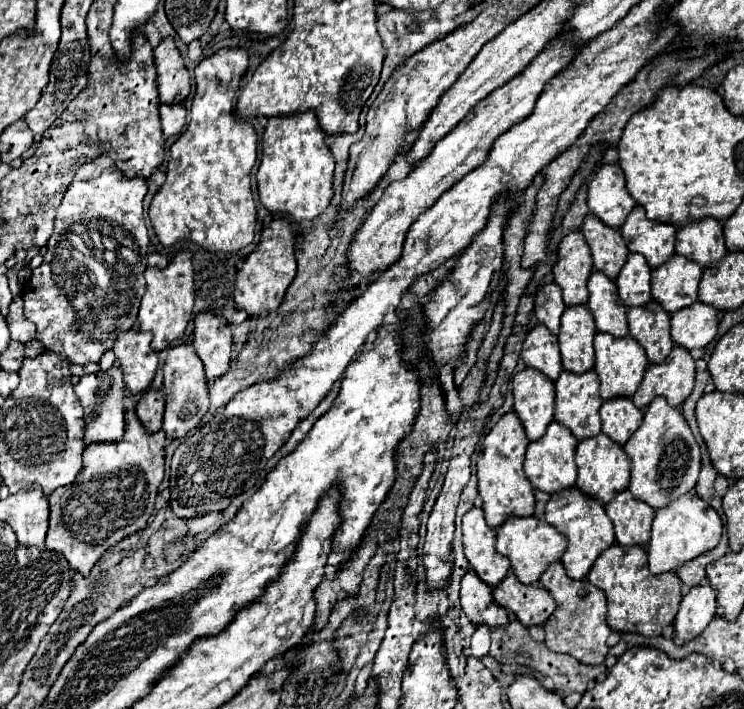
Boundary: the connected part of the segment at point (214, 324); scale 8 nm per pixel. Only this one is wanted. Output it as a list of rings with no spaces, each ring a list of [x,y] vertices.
[[[210,312],[196,314],[192,344],[206,368],[208,380],[226,374],[232,352],[232,332],[224,318]]]

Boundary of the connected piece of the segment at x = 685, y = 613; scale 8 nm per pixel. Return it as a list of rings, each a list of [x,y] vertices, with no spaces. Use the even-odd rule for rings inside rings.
[[[694,586],[682,598],[674,620],[674,644],[682,646],[702,634],[716,616],[716,594],[712,586]]]

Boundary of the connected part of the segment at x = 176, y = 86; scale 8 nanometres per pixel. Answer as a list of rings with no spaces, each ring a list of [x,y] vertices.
[[[164,38],[154,48],[156,70],[158,70],[158,92],[160,102],[164,104],[180,104],[192,90],[188,68],[180,56],[180,50],[174,44],[174,38]]]

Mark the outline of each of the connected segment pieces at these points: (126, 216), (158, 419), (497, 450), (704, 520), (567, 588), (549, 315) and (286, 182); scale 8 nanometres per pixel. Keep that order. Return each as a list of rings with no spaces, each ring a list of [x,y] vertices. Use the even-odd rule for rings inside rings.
[[[98,158],[94,162],[88,162],[88,164],[82,164],[70,184],[70,188],[66,190],[64,198],[62,198],[62,204],[58,206],[58,214],[56,214],[56,226],[54,226],[54,232],[46,244],[48,252],[44,254],[44,262],[32,270],[32,276],[30,280],[22,286],[22,300],[24,300],[24,316],[36,324],[36,340],[40,340],[44,344],[46,350],[50,352],[56,352],[56,354],[64,354],[72,364],[88,364],[88,362],[98,362],[102,358],[102,354],[106,350],[112,348],[114,344],[114,338],[118,332],[126,332],[132,328],[134,320],[136,320],[136,314],[138,314],[138,306],[140,306],[140,298],[144,294],[144,270],[146,270],[146,254],[148,254],[148,228],[146,228],[146,222],[144,222],[144,196],[148,192],[148,186],[146,186],[146,178],[142,176],[134,176],[134,178],[128,178],[124,176],[112,158]]]
[[[148,390],[142,394],[138,406],[136,406],[138,418],[142,420],[142,424],[146,426],[146,430],[156,432],[162,428],[162,420],[164,420],[164,394],[158,390]]]
[[[514,412],[504,414],[500,418],[500,422],[496,422],[496,426],[488,432],[488,436],[482,442],[484,452],[476,464],[476,468],[478,468],[478,494],[482,496],[484,516],[486,516],[486,522],[492,530],[502,526],[502,522],[506,522],[512,516],[526,518],[526,516],[534,514],[534,488],[528,482],[526,474],[522,472],[524,454],[526,454],[528,444],[530,444],[530,440],[526,438],[524,428]]]
[[[686,494],[678,498],[678,502],[666,506],[666,510],[658,510],[652,524],[652,538],[648,544],[648,564],[652,574],[676,572],[682,564],[694,560],[696,556],[718,546],[722,536],[722,520],[716,510],[700,500],[696,494]]]
[[[556,562],[554,566],[548,566],[546,574],[542,574],[542,578],[540,578],[540,586],[546,588],[552,594],[554,604],[556,604],[556,610],[554,610],[552,618],[544,624],[546,646],[552,652],[570,654],[576,660],[580,660],[582,664],[590,664],[590,666],[602,664],[606,654],[608,654],[606,638],[612,632],[606,624],[604,592],[598,590],[596,586],[592,586],[590,582],[570,580],[560,562]]]
[[[556,282],[544,284],[536,294],[536,306],[534,314],[538,322],[542,322],[552,334],[558,334],[560,328],[560,316],[566,310],[566,304],[562,300],[562,290]]]
[[[300,112],[292,116],[268,118],[262,136],[262,162],[256,174],[260,202],[288,218],[314,220],[332,200],[332,176],[336,160],[326,144],[326,132],[320,128],[316,112]]]

